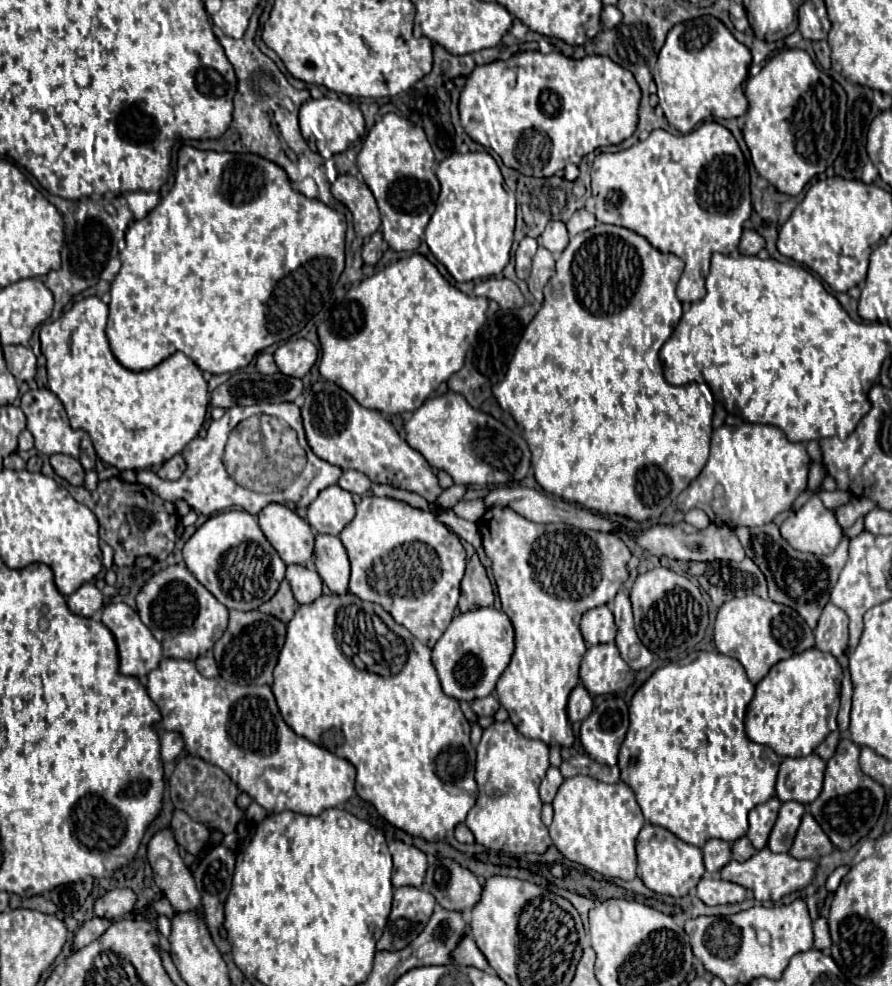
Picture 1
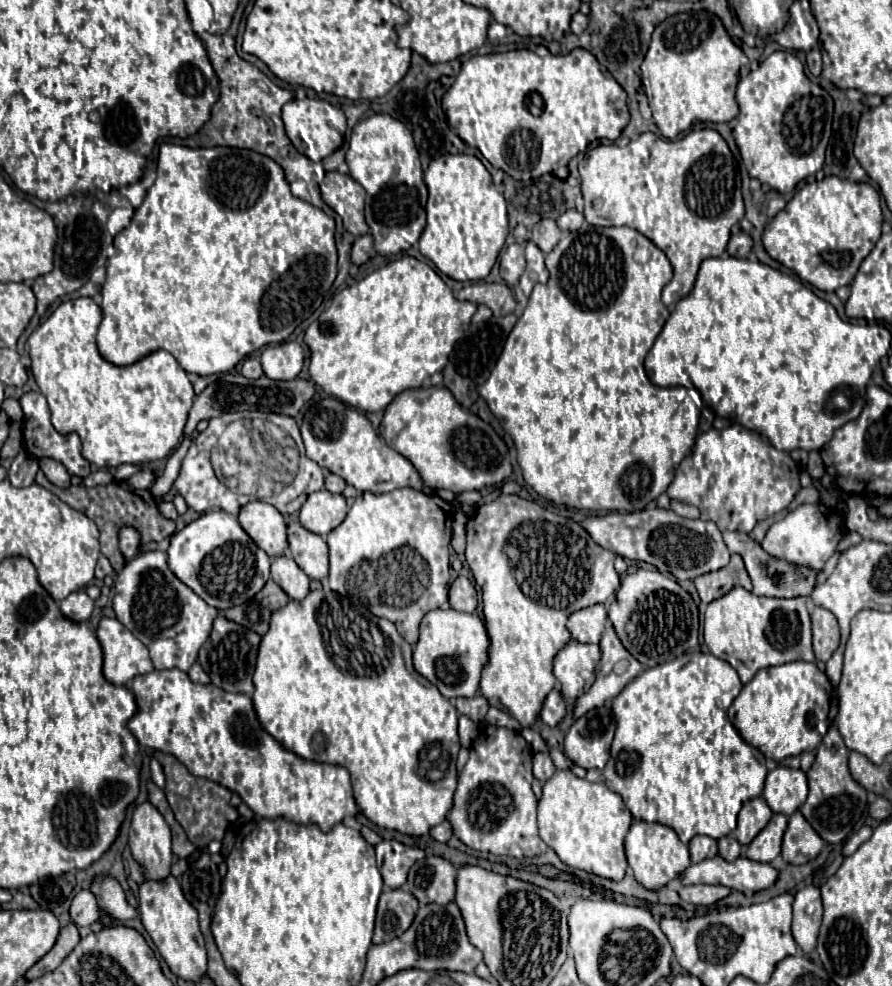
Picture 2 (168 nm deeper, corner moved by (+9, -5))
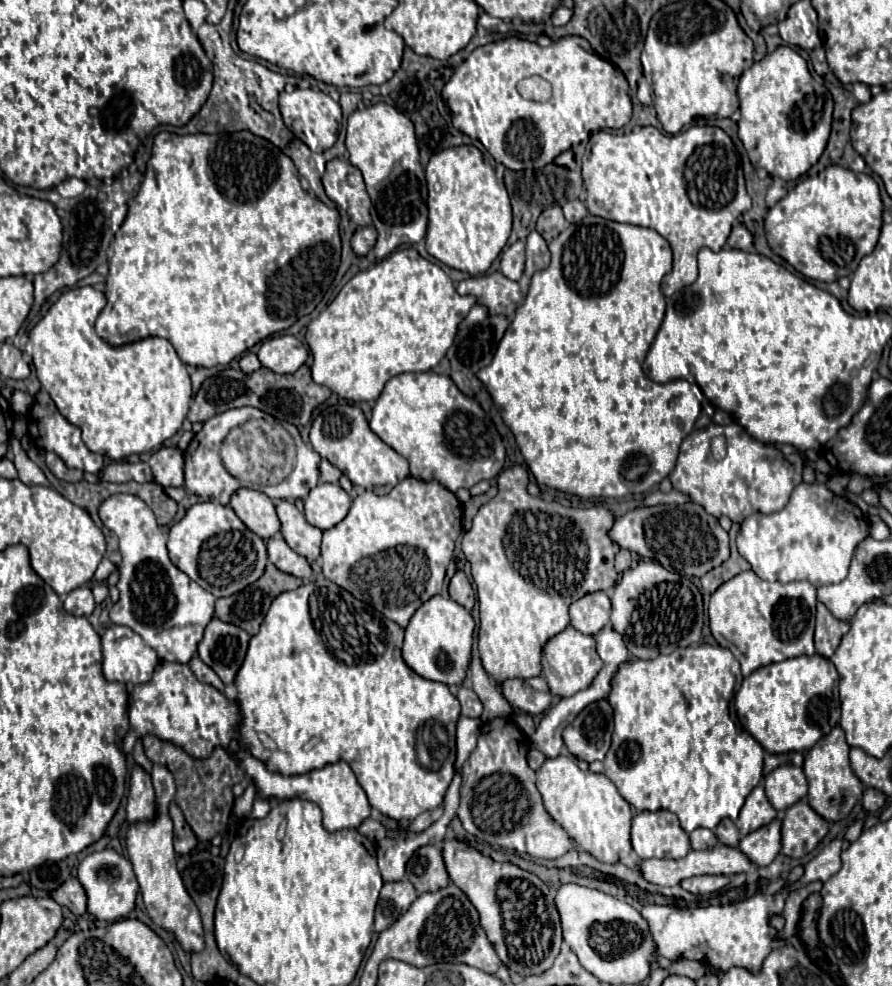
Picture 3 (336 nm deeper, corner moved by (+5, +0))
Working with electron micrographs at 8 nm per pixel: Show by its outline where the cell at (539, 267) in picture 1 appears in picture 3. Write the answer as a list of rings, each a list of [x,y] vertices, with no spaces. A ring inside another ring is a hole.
[[[532,231],[528,235],[528,243],[526,243],[526,271],[524,273],[528,277],[532,277],[536,271],[546,269],[546,265],[550,265],[548,245],[538,231]]]

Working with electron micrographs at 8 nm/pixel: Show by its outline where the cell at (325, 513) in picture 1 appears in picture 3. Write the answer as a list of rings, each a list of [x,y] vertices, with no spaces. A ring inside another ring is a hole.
[[[320,483],[304,501],[306,521],[322,531],[338,525],[350,509],[350,497],[340,485]]]

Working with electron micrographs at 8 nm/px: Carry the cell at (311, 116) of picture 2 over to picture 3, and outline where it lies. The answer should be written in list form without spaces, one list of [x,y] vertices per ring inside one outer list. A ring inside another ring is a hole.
[[[294,89],[292,93],[280,93],[280,113],[284,117],[284,125],[314,153],[324,153],[336,143],[342,109],[330,95],[314,89]]]

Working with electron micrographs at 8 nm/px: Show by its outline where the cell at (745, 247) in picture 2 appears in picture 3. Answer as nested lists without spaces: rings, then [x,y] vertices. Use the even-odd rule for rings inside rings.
[[[736,223],[732,227],[732,233],[728,237],[728,245],[732,249],[740,249],[740,251],[748,251],[752,247],[752,235],[750,231],[742,225],[742,223]]]

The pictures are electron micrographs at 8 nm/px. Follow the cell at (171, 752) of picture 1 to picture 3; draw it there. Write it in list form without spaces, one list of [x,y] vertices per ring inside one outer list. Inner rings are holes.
[[[154,765],[152,783],[156,789],[158,815],[154,821],[130,825],[128,837],[126,837],[128,855],[134,865],[134,873],[140,883],[140,893],[142,893],[142,899],[144,899],[144,905],[146,905],[150,919],[158,927],[172,933],[184,951],[200,953],[200,951],[204,951],[204,929],[202,929],[200,913],[198,913],[196,903],[188,895],[188,891],[182,883],[182,877],[176,869],[176,853],[172,847],[172,821],[168,817],[168,805],[174,799],[176,783],[174,783],[172,773],[164,765]]]

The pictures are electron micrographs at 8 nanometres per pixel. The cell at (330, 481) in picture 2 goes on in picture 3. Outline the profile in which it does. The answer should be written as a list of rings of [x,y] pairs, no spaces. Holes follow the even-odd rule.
[[[322,459],[320,461],[320,481],[326,481],[326,483],[334,483],[338,485],[338,479],[342,477],[342,471],[338,467],[334,467],[330,461]]]

